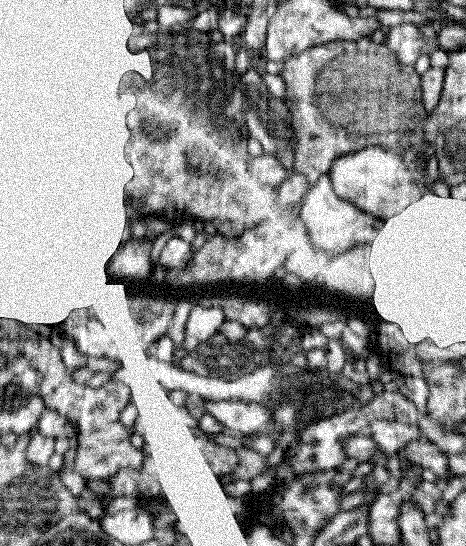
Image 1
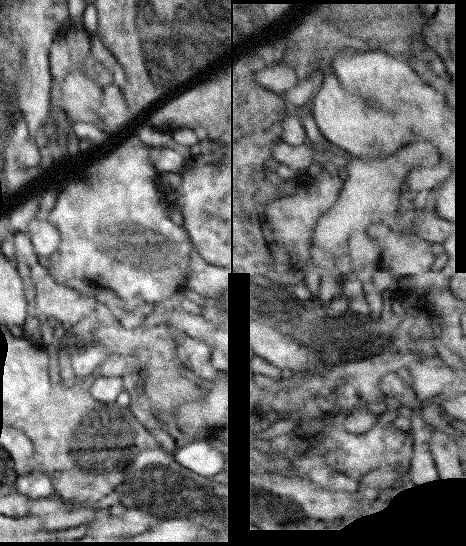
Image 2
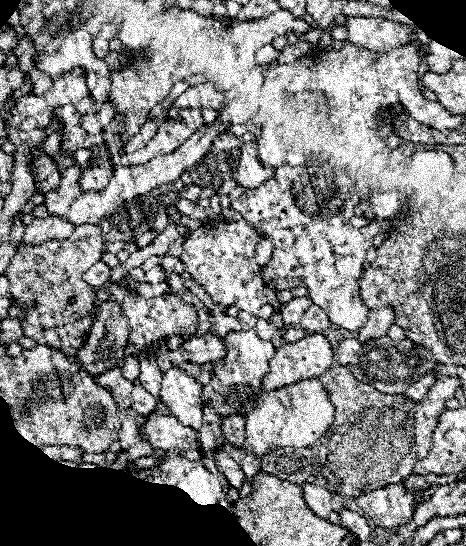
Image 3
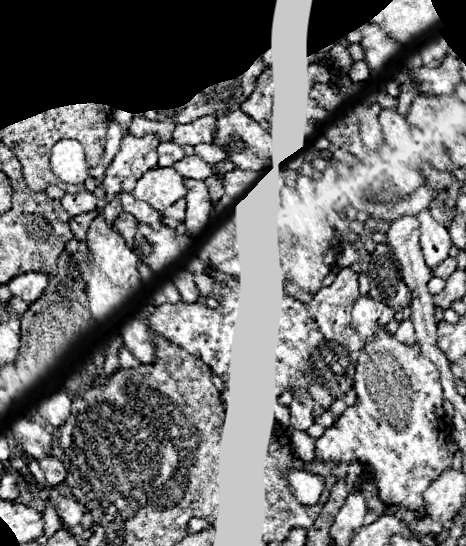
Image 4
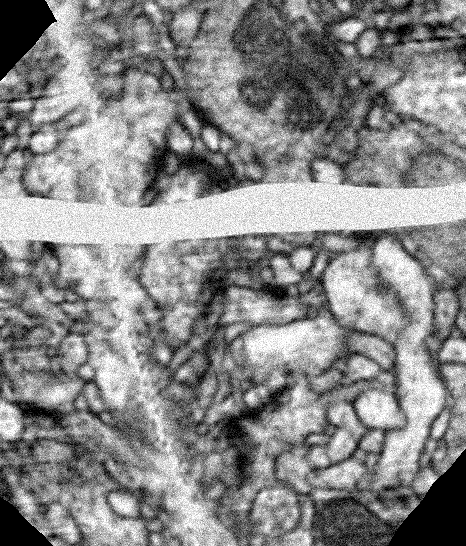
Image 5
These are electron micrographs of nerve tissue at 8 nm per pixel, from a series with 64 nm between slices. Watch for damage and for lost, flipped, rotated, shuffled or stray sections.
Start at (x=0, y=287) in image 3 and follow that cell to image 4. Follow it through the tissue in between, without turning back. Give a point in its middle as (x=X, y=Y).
(x=359, y=70)

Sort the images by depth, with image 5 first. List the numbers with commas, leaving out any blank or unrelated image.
5, 2, 1, 4, 3

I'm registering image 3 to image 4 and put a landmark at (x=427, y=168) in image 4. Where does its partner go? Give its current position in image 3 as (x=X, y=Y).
(x=108, y=164)

